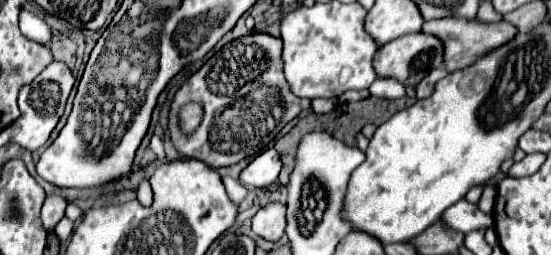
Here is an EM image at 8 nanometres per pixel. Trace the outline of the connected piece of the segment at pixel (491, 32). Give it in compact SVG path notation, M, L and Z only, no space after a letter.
M445 17L445 19L437 19L437 21L425 21L423 31L443 39L447 71L457 71L457 69L463 69L467 65L473 65L477 61L477 57L483 57L485 53L503 47L507 41L511 41L511 37L515 37L519 33L517 27L507 23L507 21L481 23L477 19L475 21L467 21L467 19L461 19L461 17Z

